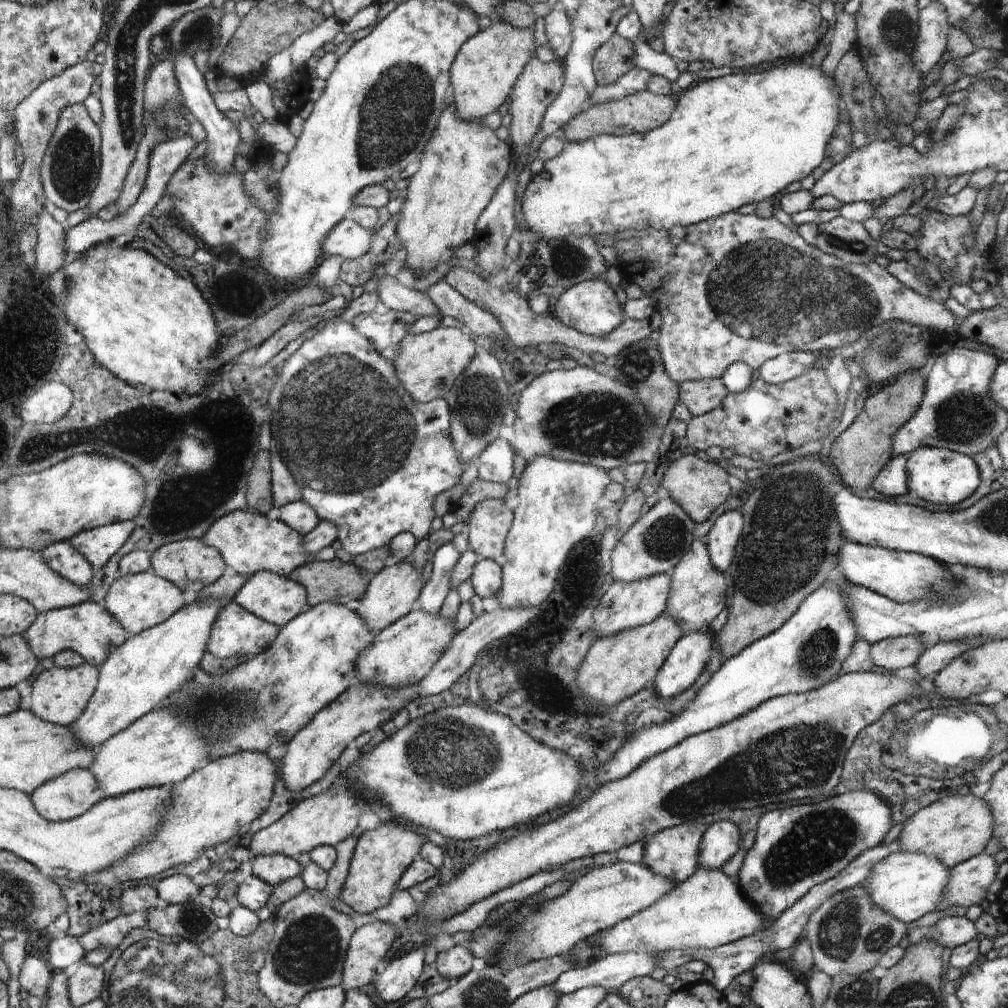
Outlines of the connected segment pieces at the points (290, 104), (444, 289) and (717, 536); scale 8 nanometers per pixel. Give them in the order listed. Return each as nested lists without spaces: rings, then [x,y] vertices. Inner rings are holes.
[[[306,64],[294,65],[290,76],[270,85],[272,102],[278,112],[278,120],[284,124],[292,120],[304,108],[306,102],[312,100],[313,72],[309,71]]]
[[[439,280],[438,283],[434,283],[428,290],[428,296],[440,309],[442,317],[457,318],[465,324],[464,327],[468,328],[474,336],[492,335],[493,338],[498,336],[505,343],[506,331],[496,316],[468,300],[446,281]]]
[[[740,509],[726,511],[720,515],[708,532],[707,549],[711,560],[720,572],[732,564],[735,548],[744,528]]]

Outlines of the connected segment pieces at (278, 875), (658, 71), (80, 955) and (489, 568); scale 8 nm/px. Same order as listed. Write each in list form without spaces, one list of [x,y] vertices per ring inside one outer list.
[[[278,853],[258,855],[253,866],[254,875],[276,886],[291,878],[300,876],[302,871],[303,869],[298,861]]]
[[[644,40],[633,44],[635,66],[646,69],[653,75],[661,75],[670,81],[677,80],[681,74],[676,68],[676,61],[666,52],[654,51]]]
[[[65,934],[62,938],[50,941],[48,960],[56,972],[66,970],[72,964],[84,962],[90,951],[84,946],[81,937]]]
[[[479,558],[470,579],[475,594],[482,598],[498,598],[499,592],[502,591],[502,566],[492,559]]]

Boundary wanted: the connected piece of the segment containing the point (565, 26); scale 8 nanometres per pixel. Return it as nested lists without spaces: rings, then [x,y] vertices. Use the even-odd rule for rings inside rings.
[[[552,11],[544,19],[545,35],[556,56],[562,60],[574,42],[574,25],[566,11]]]

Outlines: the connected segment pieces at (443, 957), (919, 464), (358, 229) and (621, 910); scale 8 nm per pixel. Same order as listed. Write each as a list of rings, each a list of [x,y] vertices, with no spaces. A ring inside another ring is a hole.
[[[456,945],[452,948],[438,953],[435,960],[437,971],[447,979],[460,978],[473,967],[475,956],[471,950],[463,945]]]
[[[920,447],[912,451],[906,461],[906,474],[909,490],[914,490],[924,500],[944,506],[958,504],[974,494],[982,480],[977,458],[942,447]]]
[[[348,218],[338,224],[326,240],[323,254],[340,255],[346,259],[358,259],[371,245],[372,232],[367,231],[360,223]]]
[[[618,861],[611,865],[594,867],[576,879],[566,893],[542,903],[535,911],[531,912],[531,915],[527,916],[527,919],[523,920],[523,923],[518,923],[514,934],[507,940],[502,956],[500,956],[500,948],[498,948],[498,959],[495,960],[494,965],[502,968],[523,967],[540,959],[546,960],[564,955],[574,949],[580,941],[588,940],[595,933],[614,927],[624,919],[659,902],[664,895],[667,895],[668,891],[672,891],[674,888],[674,883],[666,877],[660,876],[644,863]]]

